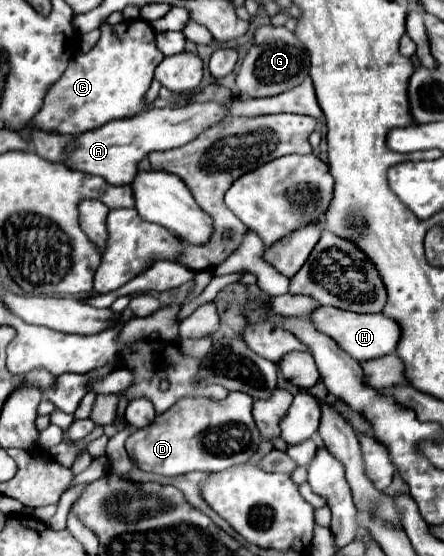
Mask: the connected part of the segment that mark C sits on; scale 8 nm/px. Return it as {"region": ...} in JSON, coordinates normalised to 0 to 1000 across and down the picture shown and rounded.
{"region":[[[291,34],[264,45],[232,41],[232,67],[200,95],[160,103],[142,138],[106,164],[92,200],[65,225],[173,246],[245,218],[304,210],[331,192],[327,167],[367,103],[349,81],[345,49],[322,34]]]}

